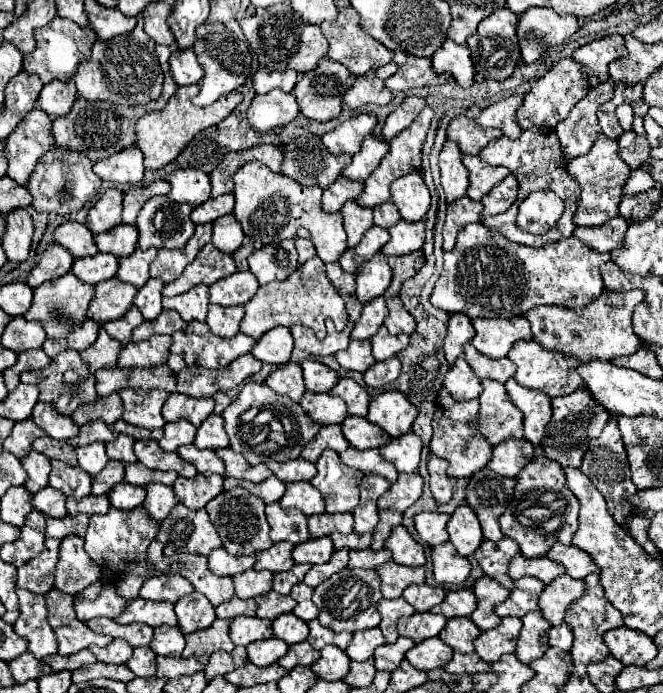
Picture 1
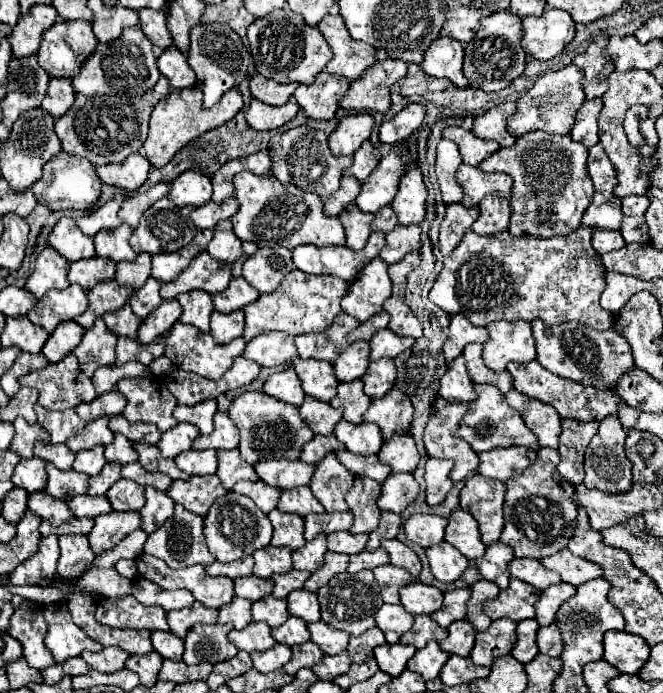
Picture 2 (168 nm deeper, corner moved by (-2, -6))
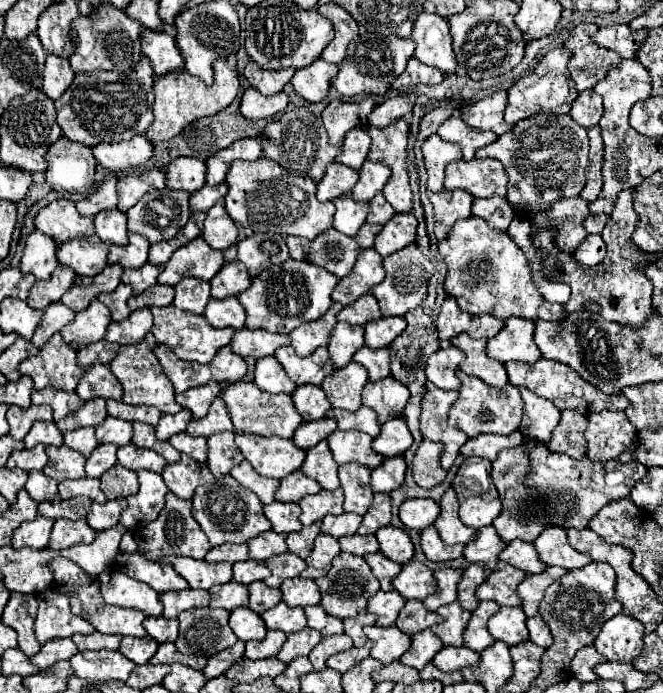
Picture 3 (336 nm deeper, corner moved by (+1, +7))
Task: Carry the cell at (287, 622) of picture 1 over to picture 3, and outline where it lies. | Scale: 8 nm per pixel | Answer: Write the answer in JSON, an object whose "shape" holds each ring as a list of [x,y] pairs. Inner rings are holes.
{"shape":[[[280,601],[276,607],[262,613],[262,619],[268,629],[278,629],[284,633],[296,633],[306,627],[306,615],[302,607],[288,607]]]}

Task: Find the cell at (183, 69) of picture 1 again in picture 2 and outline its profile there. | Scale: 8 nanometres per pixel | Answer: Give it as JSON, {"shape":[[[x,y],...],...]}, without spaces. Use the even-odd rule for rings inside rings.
{"shape":[[[169,46],[167,50],[163,50],[163,54],[157,60],[157,68],[165,78],[169,78],[169,84],[175,90],[195,86],[195,72],[189,68],[187,56],[175,46]]]}

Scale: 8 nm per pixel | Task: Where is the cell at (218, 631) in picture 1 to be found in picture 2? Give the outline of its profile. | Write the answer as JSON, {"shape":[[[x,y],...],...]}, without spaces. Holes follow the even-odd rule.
{"shape":[[[195,624],[185,636],[183,662],[193,666],[201,662],[223,662],[237,654],[237,648],[227,640],[231,624]]]}

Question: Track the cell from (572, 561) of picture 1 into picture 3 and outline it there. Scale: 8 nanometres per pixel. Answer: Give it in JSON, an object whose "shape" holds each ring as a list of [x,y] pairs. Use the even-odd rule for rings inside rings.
{"shape":[[[550,527],[542,531],[542,535],[538,535],[538,539],[534,541],[534,547],[538,551],[538,559],[546,565],[578,569],[592,561],[588,555],[582,555],[574,547],[570,547],[566,531],[560,527]]]}

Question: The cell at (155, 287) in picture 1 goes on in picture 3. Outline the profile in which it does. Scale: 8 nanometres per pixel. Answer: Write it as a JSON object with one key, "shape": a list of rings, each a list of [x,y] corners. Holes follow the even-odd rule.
{"shape":[[[146,263],[146,265],[138,267],[138,269],[124,269],[124,273],[122,273],[120,279],[122,279],[122,283],[130,285],[134,289],[134,293],[138,295],[138,293],[154,287],[156,285],[156,277],[160,273],[162,273],[162,267],[160,265]]]}

